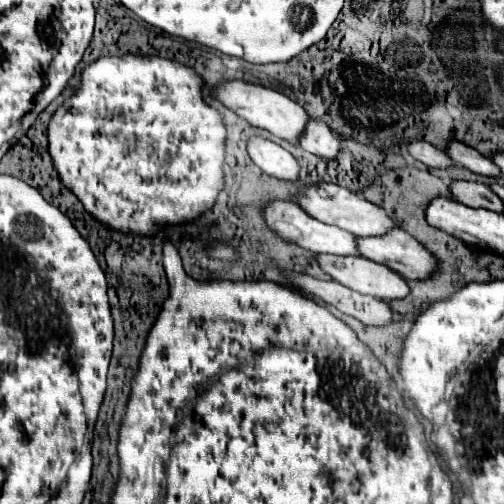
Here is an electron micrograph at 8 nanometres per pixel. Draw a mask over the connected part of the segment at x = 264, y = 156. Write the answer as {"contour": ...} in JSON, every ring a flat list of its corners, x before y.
{"contour":[[252,137,248,143,250,159,270,177,280,181,298,183,300,181,300,165,298,161,274,141,266,141,262,137]]}

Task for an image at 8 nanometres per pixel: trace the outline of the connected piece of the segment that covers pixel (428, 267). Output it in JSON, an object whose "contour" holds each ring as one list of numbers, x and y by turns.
{"contour":[[406,231,388,237,360,237,360,253,384,263,408,281,424,281,438,269,438,259]]}

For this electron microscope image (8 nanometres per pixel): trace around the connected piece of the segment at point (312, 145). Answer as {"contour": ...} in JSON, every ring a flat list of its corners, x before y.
{"contour":[[312,119,312,125,308,125,308,133,300,137,300,147,322,159,336,159,340,153,338,137,328,129,328,125,316,119]]}

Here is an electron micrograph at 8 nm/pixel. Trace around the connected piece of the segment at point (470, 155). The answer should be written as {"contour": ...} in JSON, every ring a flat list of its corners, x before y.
{"contour":[[452,143,448,149,448,155,462,167,478,173,478,175,488,175,488,177,500,177,500,169,492,163,492,159,480,155,476,149,470,149,462,143]]}

